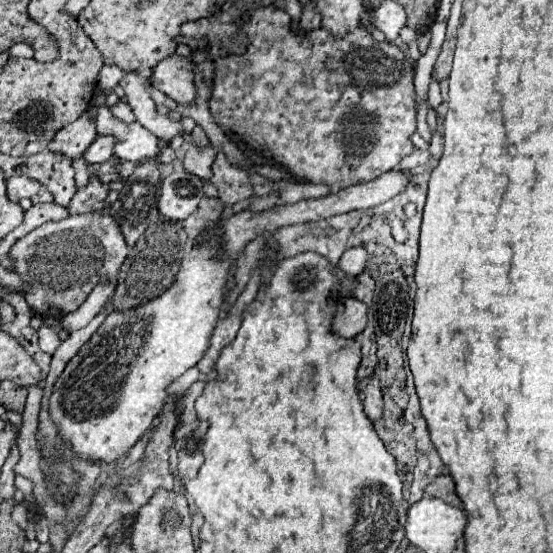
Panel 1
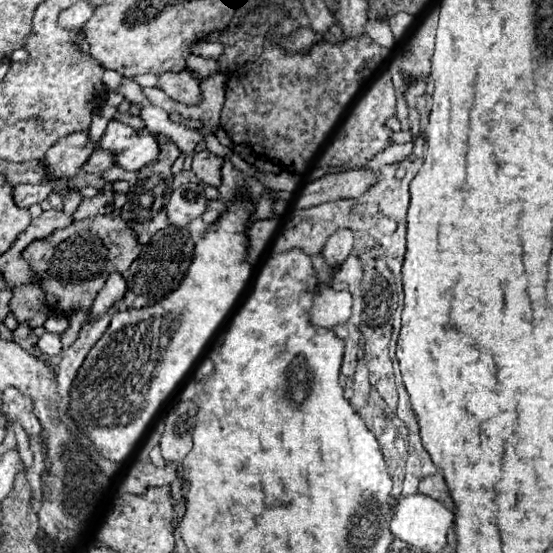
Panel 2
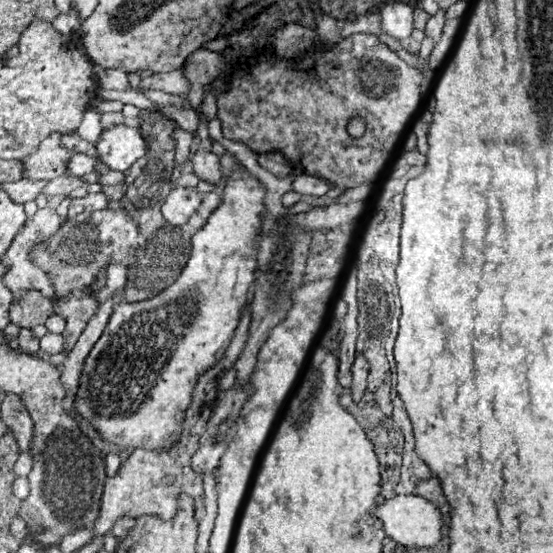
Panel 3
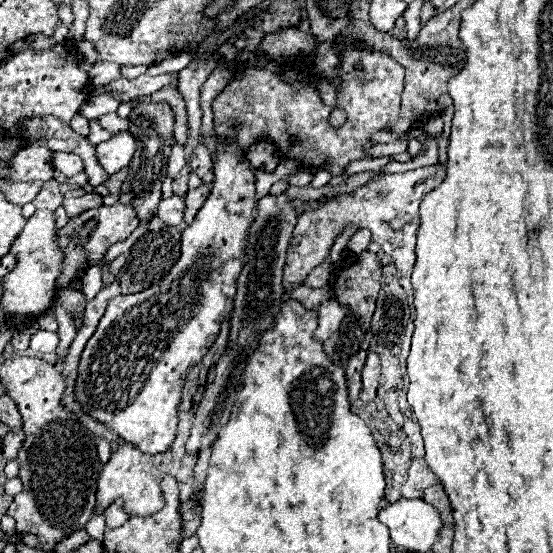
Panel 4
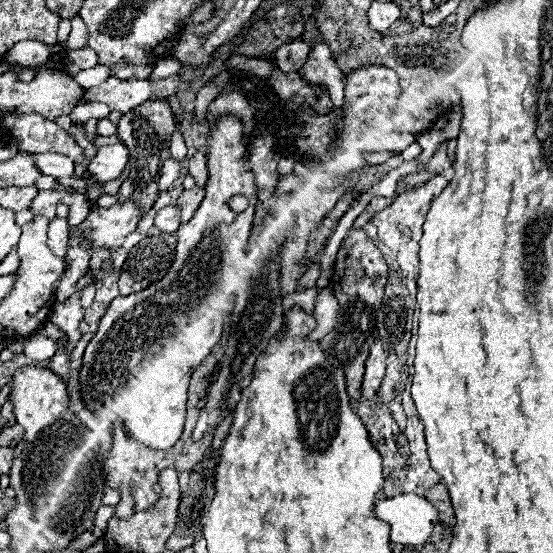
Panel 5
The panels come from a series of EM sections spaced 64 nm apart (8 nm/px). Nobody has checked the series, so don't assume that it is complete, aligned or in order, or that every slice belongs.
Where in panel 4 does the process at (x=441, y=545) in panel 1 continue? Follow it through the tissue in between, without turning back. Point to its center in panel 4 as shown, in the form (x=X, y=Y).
(x=415, y=525)

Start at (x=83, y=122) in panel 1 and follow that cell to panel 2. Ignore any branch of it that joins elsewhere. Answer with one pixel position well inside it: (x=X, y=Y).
(x=65, y=159)

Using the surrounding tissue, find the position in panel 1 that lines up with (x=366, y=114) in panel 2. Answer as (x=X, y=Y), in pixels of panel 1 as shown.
(x=382, y=125)

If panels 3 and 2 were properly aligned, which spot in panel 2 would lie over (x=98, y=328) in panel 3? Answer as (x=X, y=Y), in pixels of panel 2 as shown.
(x=97, y=330)

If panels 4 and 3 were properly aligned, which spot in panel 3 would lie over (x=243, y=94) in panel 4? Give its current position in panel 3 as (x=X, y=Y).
(x=251, y=98)

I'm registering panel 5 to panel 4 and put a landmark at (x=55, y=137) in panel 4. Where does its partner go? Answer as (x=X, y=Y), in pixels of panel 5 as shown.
(x=51, y=141)

